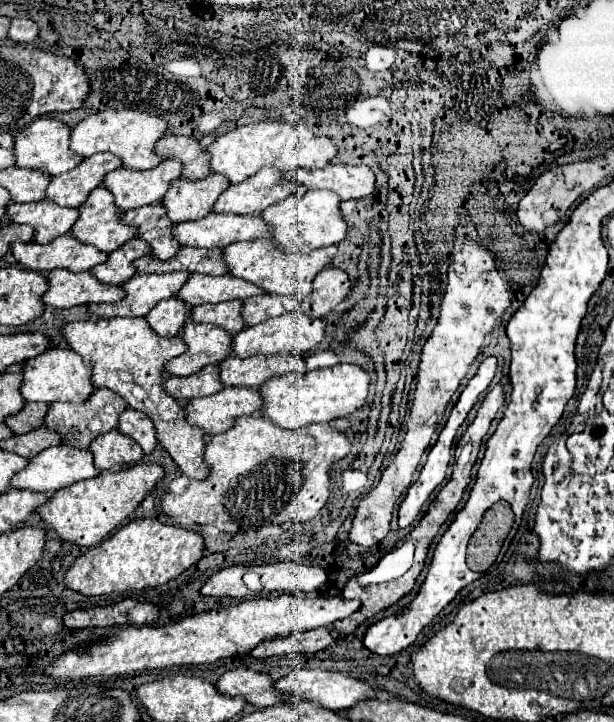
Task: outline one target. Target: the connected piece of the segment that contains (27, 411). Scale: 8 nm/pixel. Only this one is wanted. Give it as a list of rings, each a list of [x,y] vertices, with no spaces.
[[[26,403],[26,407],[18,415],[14,415],[14,419],[8,419],[6,425],[16,435],[30,433],[44,425],[44,417],[46,417],[48,409],[50,409],[50,405],[46,405],[46,403]]]

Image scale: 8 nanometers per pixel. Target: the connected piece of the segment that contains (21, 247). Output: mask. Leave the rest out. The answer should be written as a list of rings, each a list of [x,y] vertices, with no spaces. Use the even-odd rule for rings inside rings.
[[[64,235],[62,239],[54,239],[54,243],[46,245],[16,241],[12,245],[12,253],[26,269],[38,273],[46,273],[52,269],[84,271],[108,259],[108,253],[98,251],[94,245],[80,243],[72,235]]]

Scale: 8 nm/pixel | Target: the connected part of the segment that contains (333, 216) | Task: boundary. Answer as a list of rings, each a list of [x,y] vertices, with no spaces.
[[[318,189],[308,191],[304,195],[290,195],[282,203],[268,207],[262,213],[262,219],[272,225],[272,237],[276,239],[282,251],[296,251],[296,253],[310,253],[320,247],[338,245],[348,231],[348,225],[340,213],[340,197],[334,191]]]

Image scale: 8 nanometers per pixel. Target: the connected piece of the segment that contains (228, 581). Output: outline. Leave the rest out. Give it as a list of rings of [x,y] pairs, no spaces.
[[[248,567],[222,569],[206,581],[206,585],[200,589],[200,593],[208,595],[208,597],[226,597],[228,595],[228,597],[234,597],[234,599],[252,597],[256,593],[250,591],[242,581],[246,571],[248,571]]]

